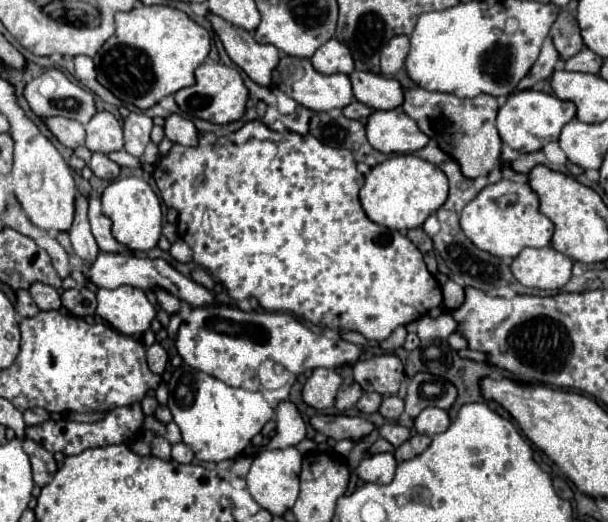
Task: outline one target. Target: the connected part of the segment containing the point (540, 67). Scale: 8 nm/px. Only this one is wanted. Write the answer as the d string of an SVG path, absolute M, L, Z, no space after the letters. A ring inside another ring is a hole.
M547 38L547 40L543 42L543 48L541 48L541 54L539 54L537 62L535 62L533 68L529 70L529 74L519 82L517 88L519 88L519 90L527 90L527 88L531 88L535 82L549 78L549 76L553 74L553 70L555 70L555 62L557 62L557 60L559 60L559 52L555 50L551 38Z

